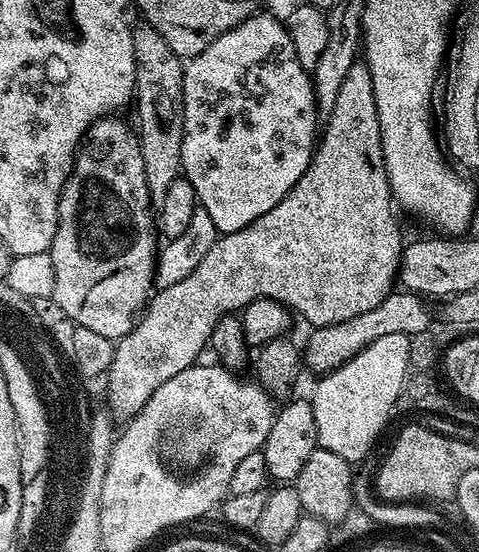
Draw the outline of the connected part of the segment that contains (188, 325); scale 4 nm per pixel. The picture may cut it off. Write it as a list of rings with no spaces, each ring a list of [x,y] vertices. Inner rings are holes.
[[[356,61],[352,65],[352,69],[348,69],[348,77],[344,77],[344,85],[340,85],[340,93],[336,97],[336,105],[332,105],[332,113],[325,116],[324,126],[317,136],[314,155],[310,159],[308,169],[304,169],[300,181],[296,181],[296,185],[292,185],[292,189],[286,194],[284,201],[280,201],[280,205],[276,205],[276,209],[268,209],[268,213],[264,213],[264,217],[256,217],[256,221],[252,221],[252,225],[244,225],[244,229],[236,229],[236,233],[219,235],[212,245],[212,249],[208,249],[208,253],[204,253],[204,261],[200,261],[200,265],[196,265],[196,269],[192,269],[192,273],[188,273],[188,277],[184,277],[184,281],[176,281],[176,285],[161,288],[157,292],[158,296],[155,294],[147,302],[133,329],[124,338],[114,343],[114,356],[111,359],[110,367],[104,374],[107,403],[105,406],[111,416],[118,421],[129,421],[138,415],[140,409],[144,409],[148,397],[152,397],[152,393],[156,389],[160,389],[160,385],[164,385],[164,381],[168,381],[168,377],[176,377],[176,373],[195,366],[199,362],[198,354],[204,349],[207,350],[218,319],[230,312],[241,312],[252,301],[257,299],[280,301],[289,307],[295,316],[303,315],[311,323],[309,326],[314,329],[343,323],[352,317],[360,317],[360,313],[368,313],[368,309],[376,309],[376,305],[380,305],[380,301],[384,301],[384,297],[390,295],[398,277],[398,266],[402,263],[404,238],[402,239],[402,231],[398,228],[398,219],[394,216],[394,211],[396,212],[396,207],[392,202],[390,182],[386,176],[386,166],[382,160],[380,121],[376,117],[376,97],[372,89],[372,73],[368,73],[365,62]]]

